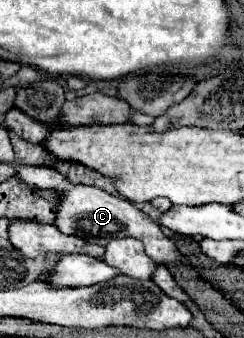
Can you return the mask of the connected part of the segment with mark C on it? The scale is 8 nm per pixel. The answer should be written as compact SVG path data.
M22 165L16 169L16 175L20 175L20 179L24 183L28 183L30 187L56 189L60 193L60 209L58 209L54 225L62 233L76 233L78 237L84 237L86 241L92 241L96 245L108 245L112 239L120 239L120 237L136 237L144 243L146 255L152 261L166 265L166 267L186 263L186 257L178 251L176 243L162 233L162 227L156 221L152 221L150 217L146 217L146 213L142 209L138 209L130 201L122 199L120 195L110 195L98 187L72 185L58 171L54 171L50 167Z

